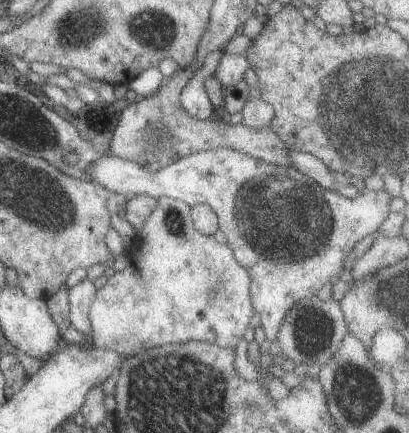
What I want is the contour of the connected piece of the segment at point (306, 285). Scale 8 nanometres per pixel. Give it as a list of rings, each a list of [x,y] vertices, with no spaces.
[[[230,149],[198,151],[183,156],[166,166],[152,172],[144,166],[118,157],[110,156],[103,151],[96,160],[86,166],[88,181],[104,187],[110,193],[123,195],[148,195],[158,199],[170,197],[189,207],[205,204],[217,216],[217,225],[226,238],[225,245],[232,251],[238,266],[245,268],[249,278],[249,295],[253,312],[259,316],[259,326],[265,339],[275,339],[280,322],[288,310],[303,301],[312,298],[324,284],[333,285],[342,271],[343,260],[352,252],[356,242],[369,239],[380,223],[388,216],[388,200],[391,196],[385,190],[380,192],[358,192],[355,198],[342,198],[340,193],[332,190],[332,212],[330,212],[330,192],[318,186],[295,168],[268,164],[244,153]]]

